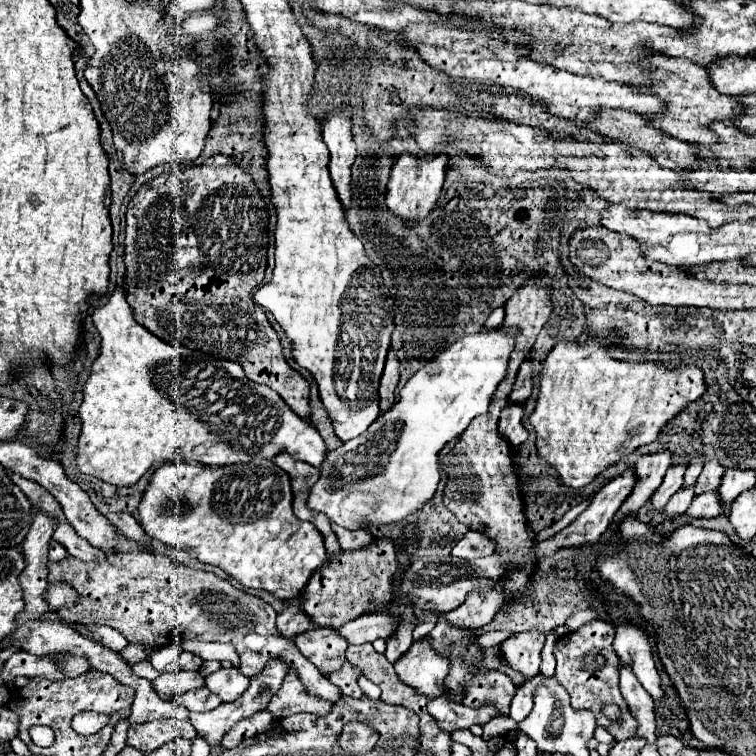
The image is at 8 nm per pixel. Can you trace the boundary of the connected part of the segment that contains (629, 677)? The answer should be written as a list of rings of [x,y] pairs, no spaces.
[[[620,668],[620,692],[638,720],[638,738],[646,738],[648,744],[656,742],[656,718],[654,718],[654,700],[646,694],[638,678],[632,674],[630,668]]]

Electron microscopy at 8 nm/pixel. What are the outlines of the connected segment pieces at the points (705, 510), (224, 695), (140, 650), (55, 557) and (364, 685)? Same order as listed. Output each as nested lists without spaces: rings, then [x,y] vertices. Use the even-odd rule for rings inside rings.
[[[714,490],[694,496],[686,514],[696,518],[710,518],[710,516],[718,516],[720,512],[722,512],[722,502],[718,502],[718,492]]]
[[[220,668],[218,672],[206,676],[206,686],[212,692],[216,692],[222,698],[222,702],[234,702],[250,686],[250,680],[236,668]]]
[[[128,644],[128,646],[124,647],[119,654],[126,663],[134,665],[140,662],[140,660],[146,660],[146,658],[150,656],[150,652],[152,652],[152,650],[154,650],[154,648],[150,648],[150,646],[136,646],[136,644]]]
[[[52,542],[50,544],[50,552],[48,552],[48,558],[52,560],[52,562],[60,562],[60,560],[64,560],[64,558],[68,558],[70,554],[68,554],[68,550],[62,546],[62,544],[58,544],[58,542]]]
[[[361,675],[359,677],[358,684],[362,691],[373,700],[378,700],[380,698],[380,688],[376,684],[368,680],[364,675]]]

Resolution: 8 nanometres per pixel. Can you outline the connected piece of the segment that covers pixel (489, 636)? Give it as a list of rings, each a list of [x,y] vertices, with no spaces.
[[[498,630],[498,632],[484,632],[484,634],[482,634],[482,642],[480,642],[480,644],[484,644],[484,648],[498,646],[498,644],[502,644],[504,640],[508,640],[510,636],[514,636],[514,634],[512,634],[512,632],[506,632],[506,630]]]

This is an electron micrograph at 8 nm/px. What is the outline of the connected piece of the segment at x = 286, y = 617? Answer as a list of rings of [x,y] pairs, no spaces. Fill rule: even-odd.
[[[302,594],[296,600],[288,602],[284,606],[284,610],[278,614],[278,630],[282,632],[282,636],[288,636],[288,640],[294,640],[294,636],[298,632],[312,628],[312,622],[304,618],[306,614],[302,614],[302,610],[298,610],[298,602],[302,602]]]

